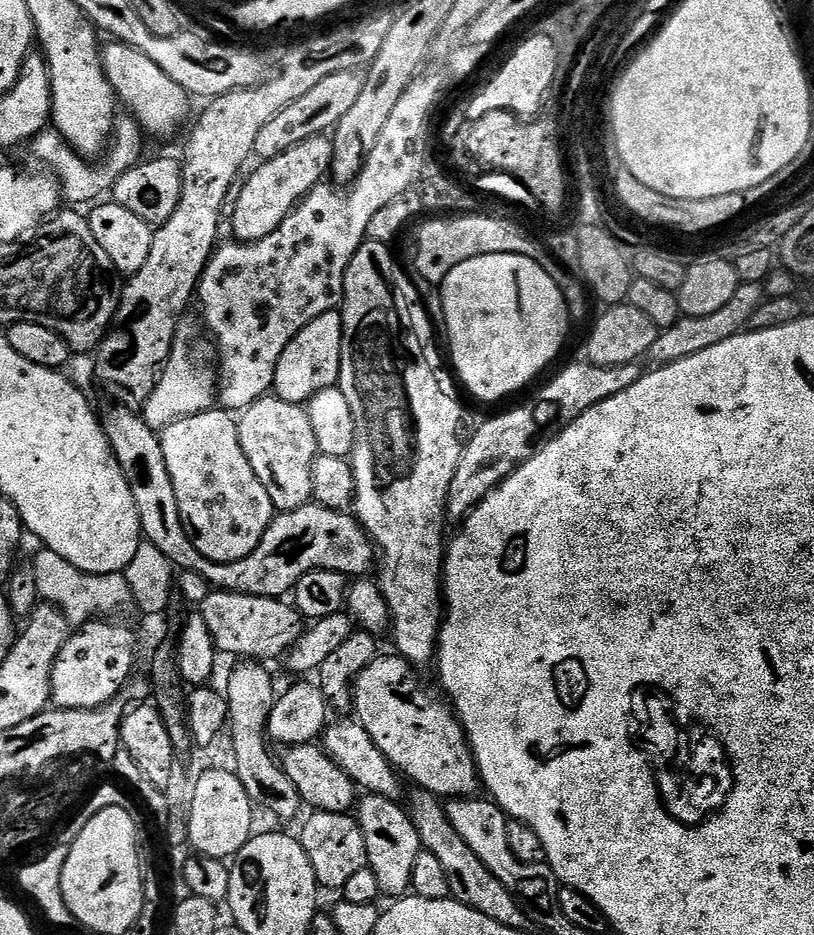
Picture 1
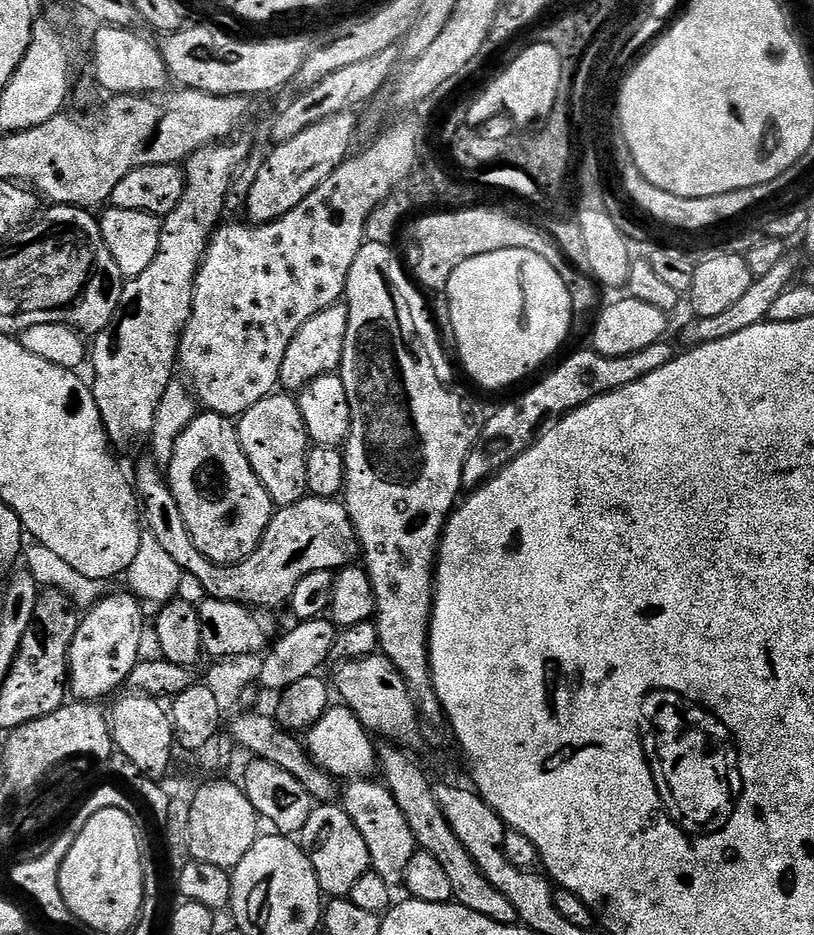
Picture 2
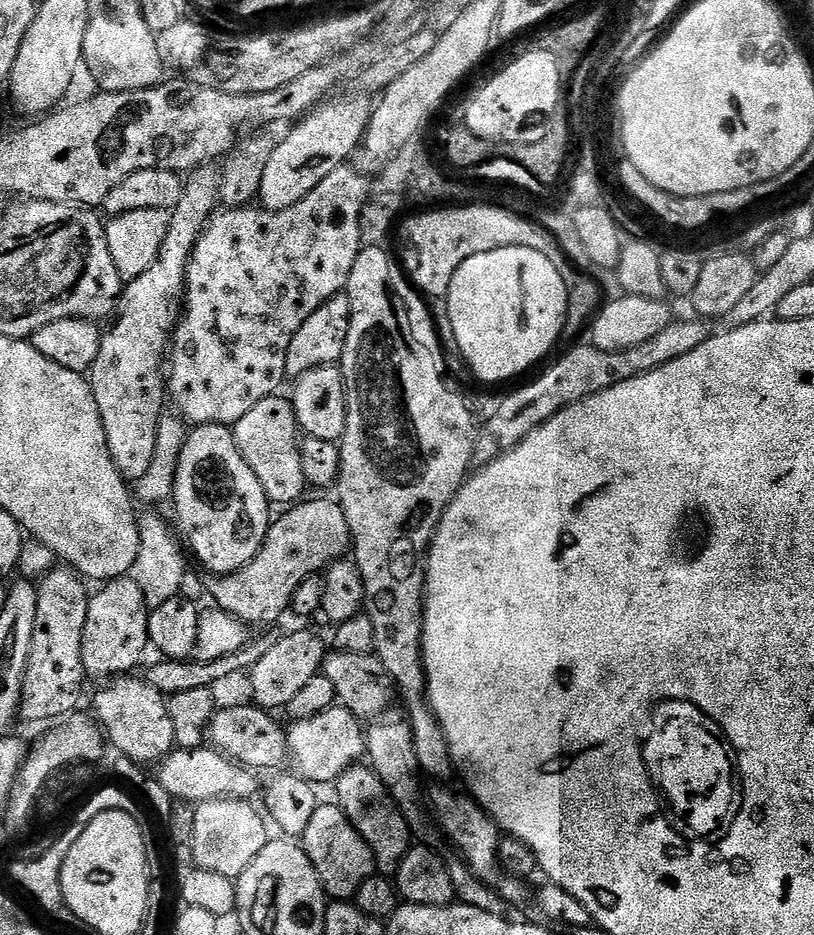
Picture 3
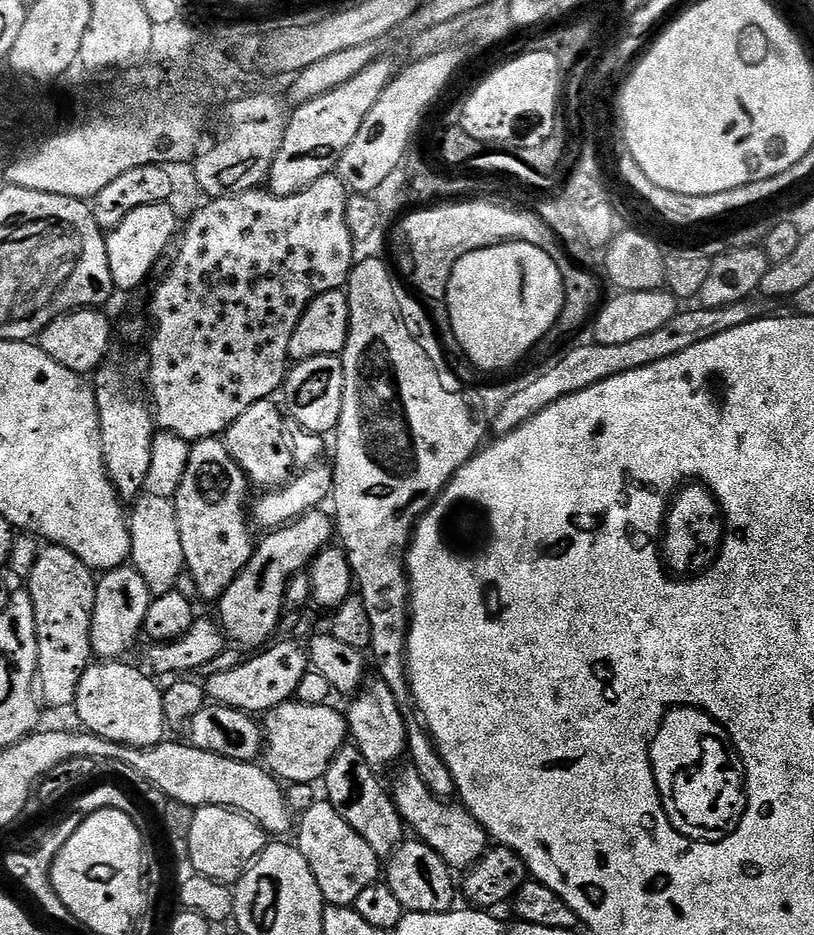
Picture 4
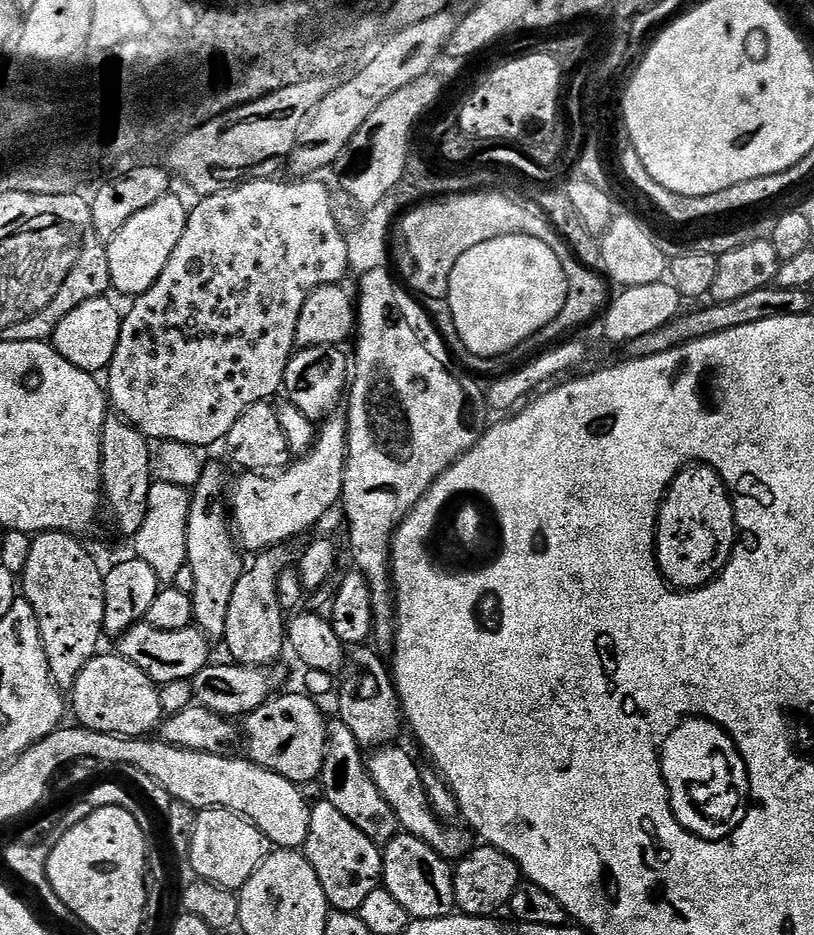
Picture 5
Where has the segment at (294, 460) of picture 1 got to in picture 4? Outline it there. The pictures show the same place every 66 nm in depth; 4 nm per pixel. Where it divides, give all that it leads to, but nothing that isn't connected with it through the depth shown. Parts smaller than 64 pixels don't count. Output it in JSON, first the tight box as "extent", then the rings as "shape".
{"extent":[222,399,294,490],"shape":[[[275,399],[254,402],[254,406],[250,406],[246,414],[241,414],[238,422],[231,424],[222,437],[244,475],[253,485],[261,484],[264,490],[275,490],[287,484],[294,475],[286,416],[281,405],[276,403]]]}

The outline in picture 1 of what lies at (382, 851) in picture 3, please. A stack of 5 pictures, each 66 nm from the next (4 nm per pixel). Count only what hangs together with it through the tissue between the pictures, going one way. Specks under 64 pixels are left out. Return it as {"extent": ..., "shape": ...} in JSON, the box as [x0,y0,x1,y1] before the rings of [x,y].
{"extent":[358,794,422,898],"shape":[[[364,794],[358,800],[358,819],[362,838],[366,838],[366,854],[368,866],[374,870],[374,878],[378,878],[381,893],[388,898],[400,898],[412,887],[414,861],[422,851],[418,830],[414,830],[414,822],[407,811],[399,803],[390,798],[382,798]]]}

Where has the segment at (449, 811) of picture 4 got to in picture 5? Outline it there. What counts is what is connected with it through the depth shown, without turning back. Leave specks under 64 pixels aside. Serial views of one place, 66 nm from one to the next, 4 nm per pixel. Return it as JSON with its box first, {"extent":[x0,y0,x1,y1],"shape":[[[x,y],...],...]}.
{"extent":[367,747,470,861],"shape":[[[396,747],[377,748],[367,757],[368,773],[374,786],[378,786],[378,794],[386,798],[390,810],[394,810],[397,825],[407,835],[418,838],[418,842],[426,842],[426,846],[434,849],[443,860],[459,861],[470,850],[469,833],[463,827],[443,824],[437,818],[432,807],[428,805],[428,795],[420,781],[421,765],[416,764],[415,758],[406,749]]]}

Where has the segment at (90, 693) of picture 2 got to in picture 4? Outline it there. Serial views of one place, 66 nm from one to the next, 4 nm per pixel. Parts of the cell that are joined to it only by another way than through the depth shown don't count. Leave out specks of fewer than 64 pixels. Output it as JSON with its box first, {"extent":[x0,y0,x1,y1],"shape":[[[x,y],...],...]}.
{"extent":[90,566,153,660],"shape":[[[133,566],[112,568],[103,573],[96,581],[96,597],[94,598],[94,614],[90,626],[90,642],[92,643],[93,657],[105,660],[120,660],[136,644],[136,639],[141,639],[144,623],[146,622],[146,610],[150,610],[153,602],[153,594],[147,586],[142,574]]]}

